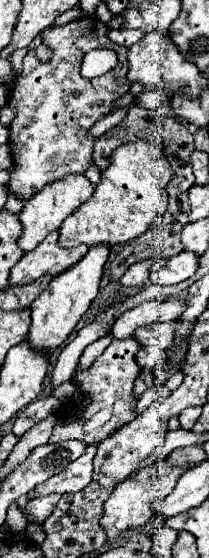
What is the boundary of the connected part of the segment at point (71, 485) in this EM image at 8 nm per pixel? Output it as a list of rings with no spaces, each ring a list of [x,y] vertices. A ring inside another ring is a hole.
[[[86,446],[86,452],[70,462],[60,474],[48,478],[46,482],[38,484],[34,488],[34,494],[68,494],[68,492],[80,492],[92,478],[92,460],[96,454],[96,446]]]

